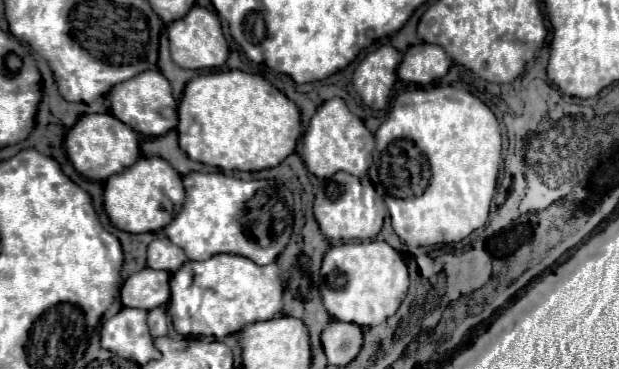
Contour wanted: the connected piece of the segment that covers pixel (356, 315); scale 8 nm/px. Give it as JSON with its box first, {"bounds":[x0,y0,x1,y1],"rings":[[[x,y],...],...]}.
{"bounds":[321,240,409,326],"rings":[[[379,240],[333,246],[323,258],[321,276],[321,296],[327,312],[341,322],[353,322],[357,326],[377,326],[385,322],[397,312],[409,288],[407,264],[401,254]]]}

